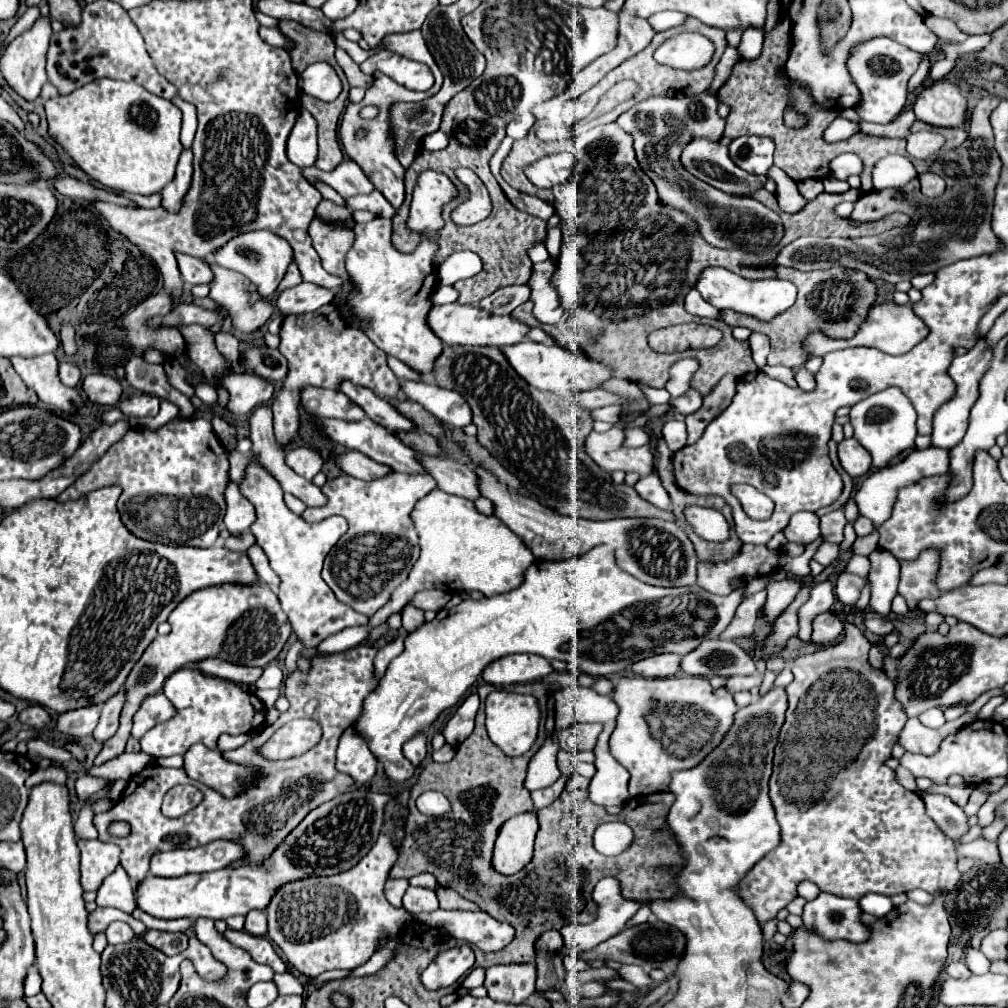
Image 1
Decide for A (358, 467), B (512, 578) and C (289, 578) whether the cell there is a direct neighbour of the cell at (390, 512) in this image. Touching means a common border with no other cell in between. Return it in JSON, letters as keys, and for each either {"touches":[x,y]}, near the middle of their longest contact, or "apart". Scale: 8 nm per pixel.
{"A":{"touches":[366,479]},"B":{"touches":[419,551]},"C":{"touches":[325,558]}}

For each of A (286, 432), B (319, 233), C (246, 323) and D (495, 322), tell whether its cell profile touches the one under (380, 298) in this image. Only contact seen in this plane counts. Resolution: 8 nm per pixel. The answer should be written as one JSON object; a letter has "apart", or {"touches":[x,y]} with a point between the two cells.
{"A":{"touches":[371,340]},"B":{"touches":[348,251]},"C":"apart","D":{"touches":[431,330]}}

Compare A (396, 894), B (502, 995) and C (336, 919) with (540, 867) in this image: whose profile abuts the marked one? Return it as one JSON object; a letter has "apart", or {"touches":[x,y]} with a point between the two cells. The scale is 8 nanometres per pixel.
{"A":{"touches":[398,878]},"B":{"touches":[509,963]},"C":{"touches":[394,863]}}

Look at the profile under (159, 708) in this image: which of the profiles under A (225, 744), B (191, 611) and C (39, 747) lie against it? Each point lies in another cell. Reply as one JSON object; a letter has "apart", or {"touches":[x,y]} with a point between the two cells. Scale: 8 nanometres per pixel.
{"A":"apart","B":{"touches":[139,708]},"C":"apart"}

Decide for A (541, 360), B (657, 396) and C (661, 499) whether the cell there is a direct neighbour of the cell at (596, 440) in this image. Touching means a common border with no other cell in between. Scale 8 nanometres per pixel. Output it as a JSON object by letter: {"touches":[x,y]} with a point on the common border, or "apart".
{"A":"apart","B":"apart","C":{"touches":[647,475]}}

